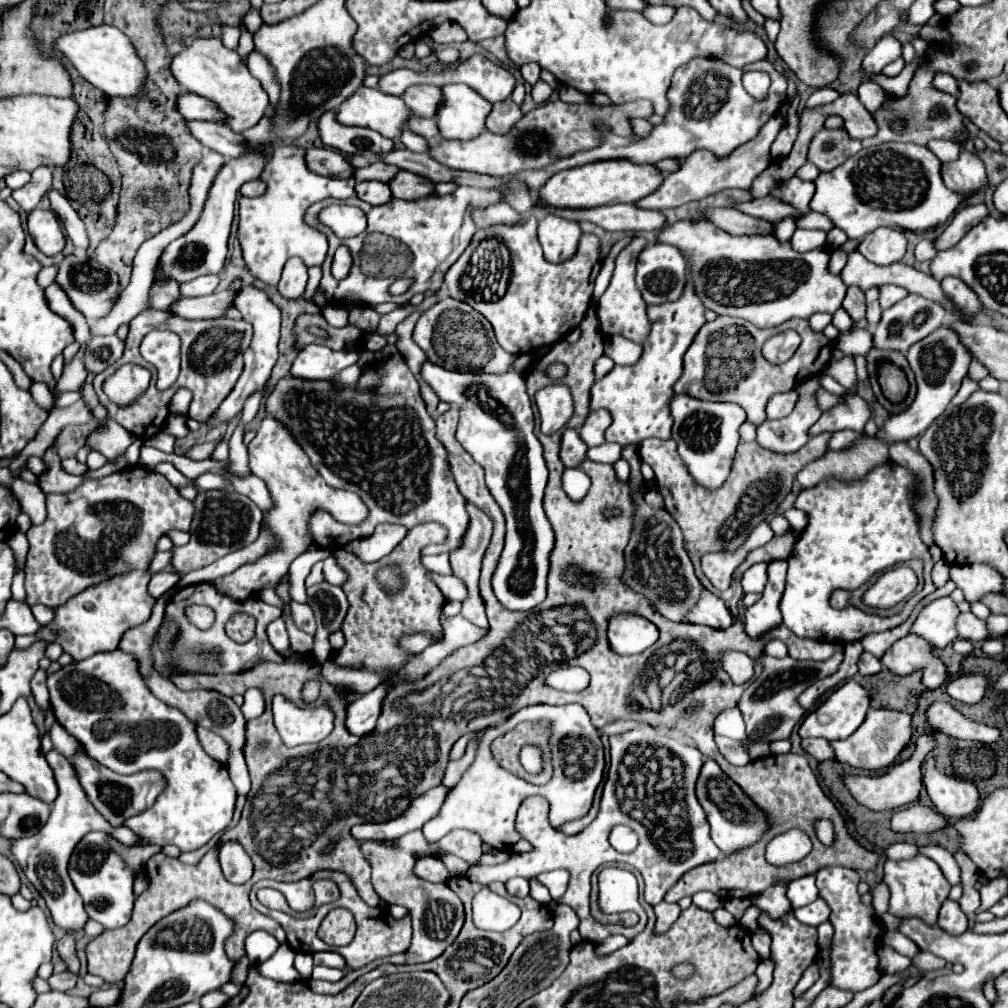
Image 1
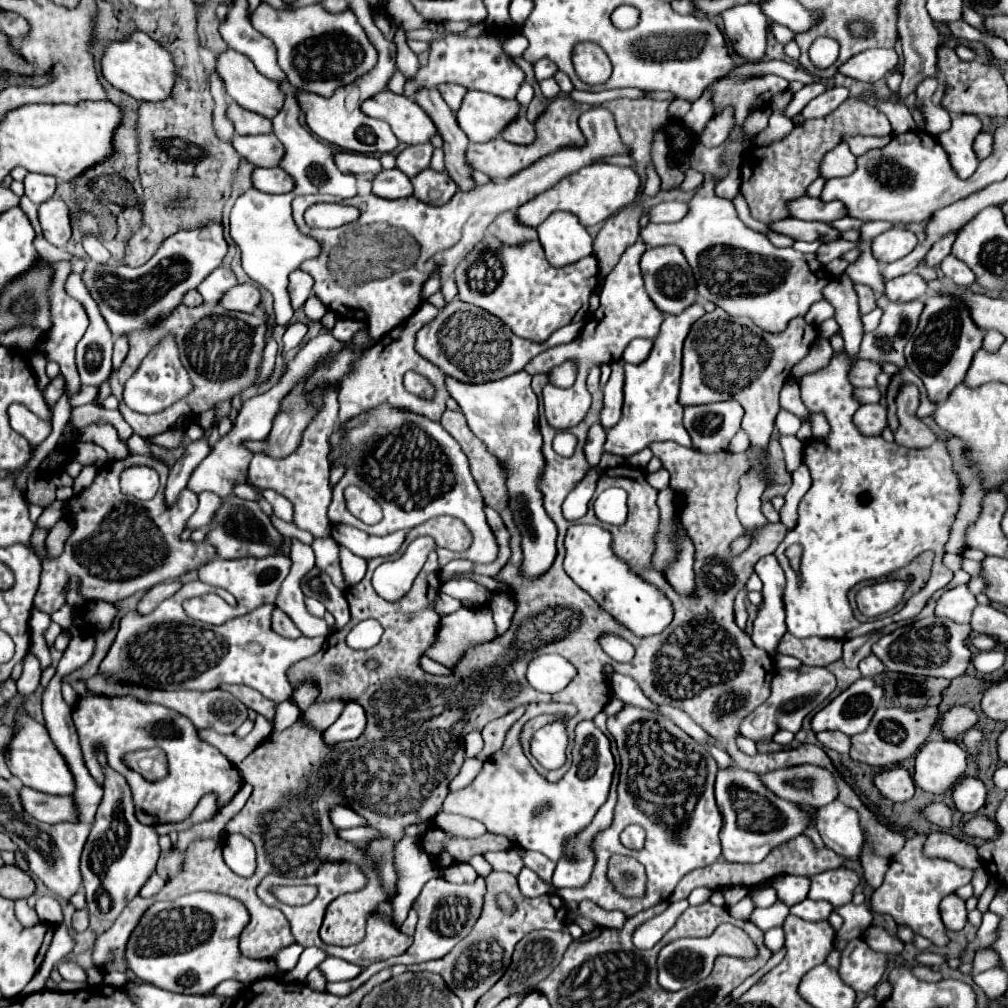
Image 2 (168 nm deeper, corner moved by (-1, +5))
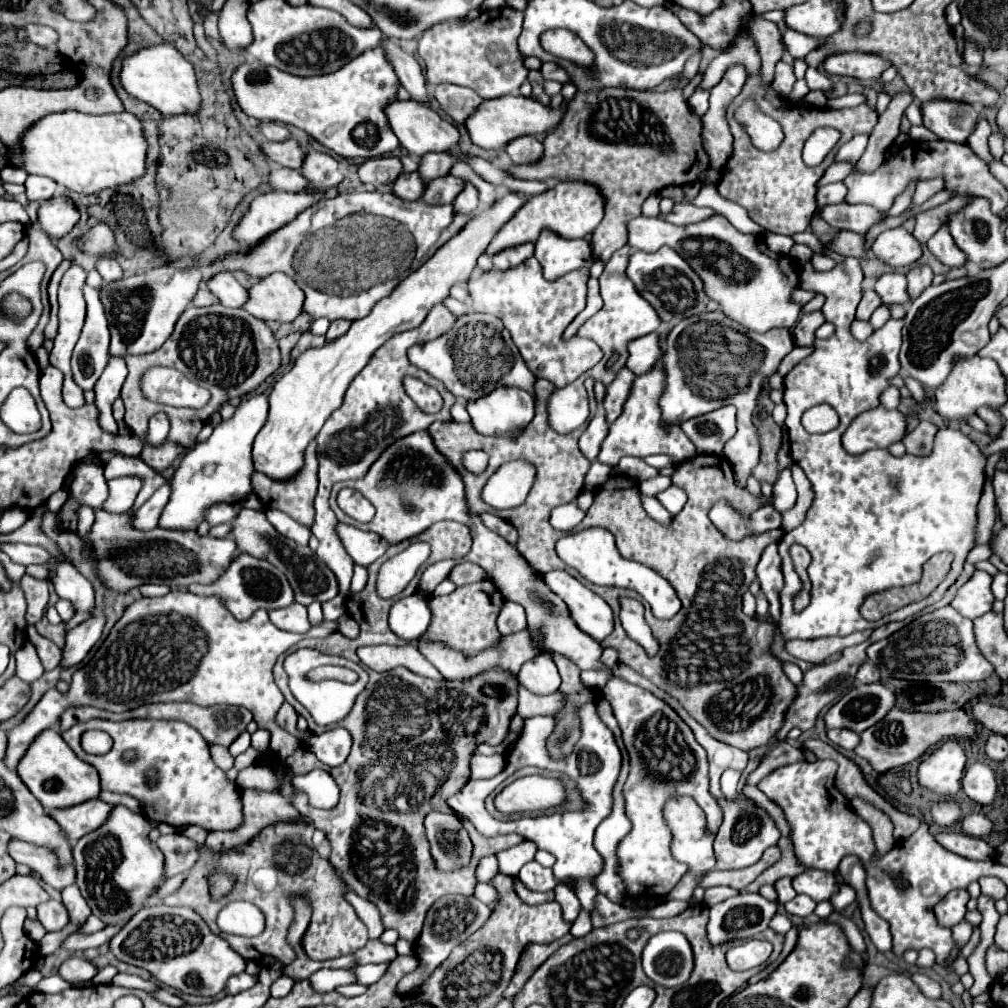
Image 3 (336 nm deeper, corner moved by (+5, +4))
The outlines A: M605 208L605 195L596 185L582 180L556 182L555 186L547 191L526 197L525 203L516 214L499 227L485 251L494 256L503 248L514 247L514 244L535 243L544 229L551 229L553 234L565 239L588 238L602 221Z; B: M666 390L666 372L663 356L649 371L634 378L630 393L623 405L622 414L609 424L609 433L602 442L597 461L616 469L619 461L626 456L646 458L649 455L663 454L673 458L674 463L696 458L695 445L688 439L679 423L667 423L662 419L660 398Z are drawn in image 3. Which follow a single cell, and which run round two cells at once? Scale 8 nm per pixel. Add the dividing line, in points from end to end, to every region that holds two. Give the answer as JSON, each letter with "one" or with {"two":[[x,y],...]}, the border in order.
{"A":"one","B":"one"}

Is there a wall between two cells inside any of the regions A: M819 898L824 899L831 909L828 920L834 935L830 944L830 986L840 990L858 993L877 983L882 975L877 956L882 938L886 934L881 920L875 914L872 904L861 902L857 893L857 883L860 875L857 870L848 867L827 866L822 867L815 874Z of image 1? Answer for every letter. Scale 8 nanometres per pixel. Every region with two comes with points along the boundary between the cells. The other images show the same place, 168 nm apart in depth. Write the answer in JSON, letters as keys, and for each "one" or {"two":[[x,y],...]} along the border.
{"A":"one"}

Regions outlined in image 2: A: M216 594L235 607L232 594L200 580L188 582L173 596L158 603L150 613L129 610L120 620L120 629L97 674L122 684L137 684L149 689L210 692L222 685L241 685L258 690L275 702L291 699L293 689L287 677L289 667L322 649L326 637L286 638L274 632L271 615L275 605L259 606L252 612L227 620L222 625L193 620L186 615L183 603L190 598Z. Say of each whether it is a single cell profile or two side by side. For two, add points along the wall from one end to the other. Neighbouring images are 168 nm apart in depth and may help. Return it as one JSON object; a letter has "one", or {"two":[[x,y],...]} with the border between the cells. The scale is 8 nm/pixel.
{"A":"one"}

